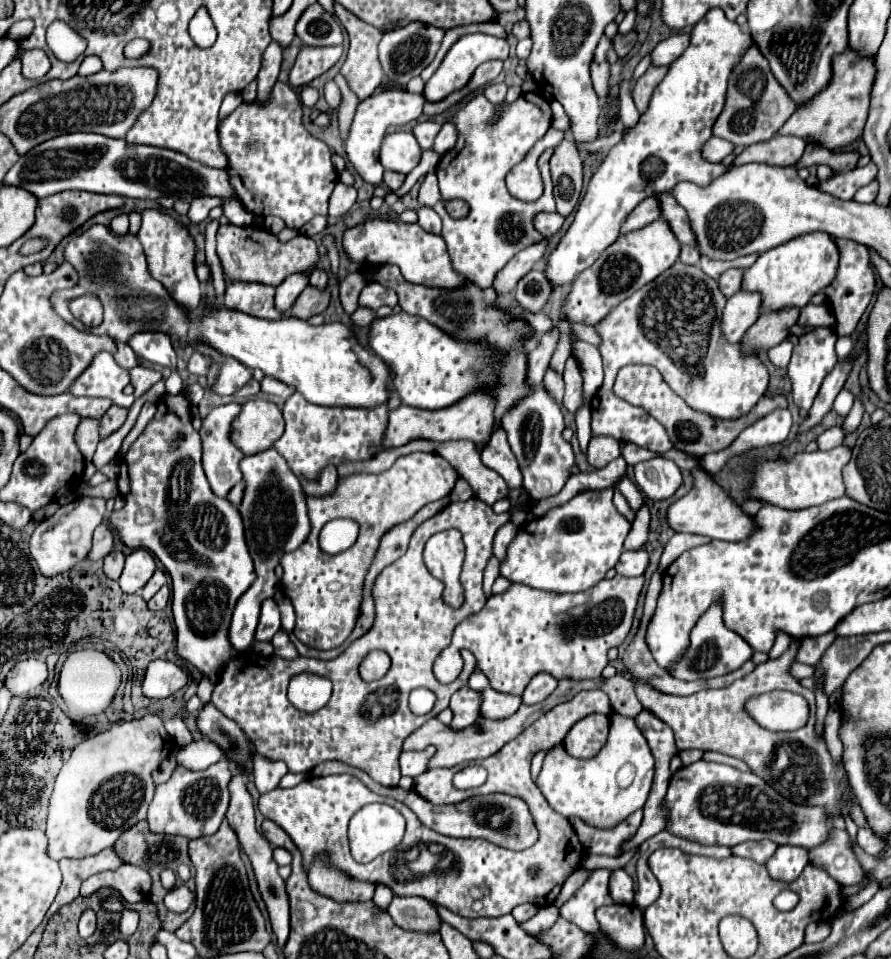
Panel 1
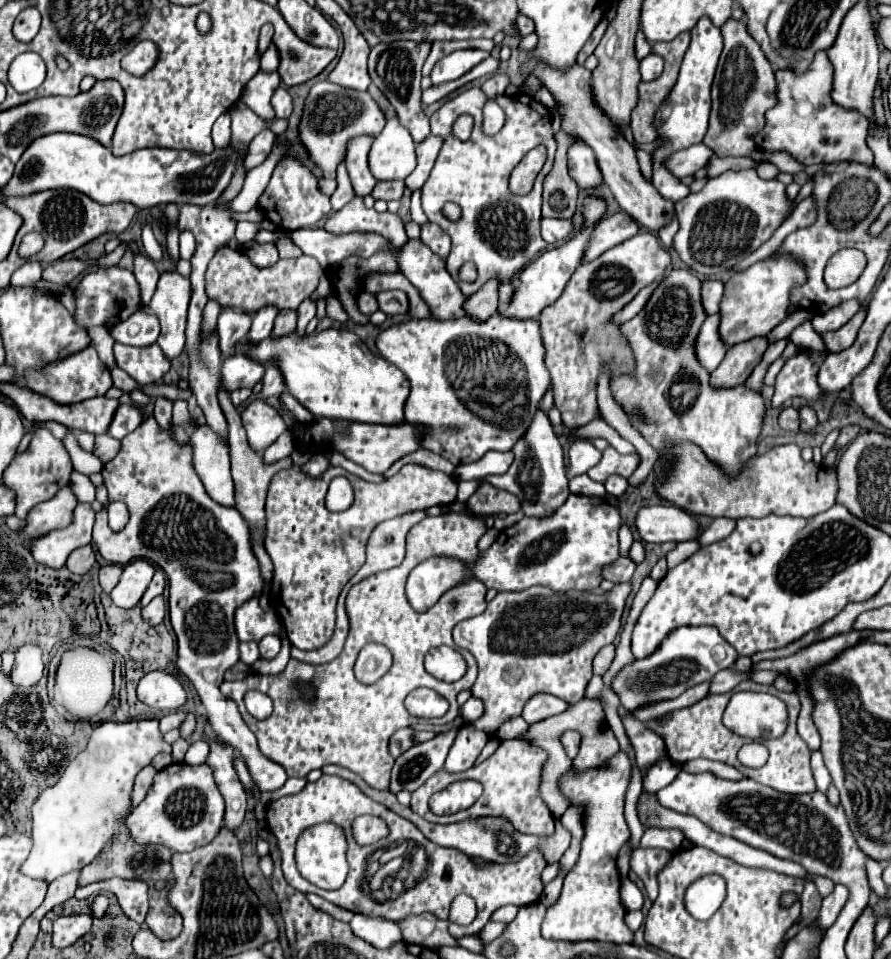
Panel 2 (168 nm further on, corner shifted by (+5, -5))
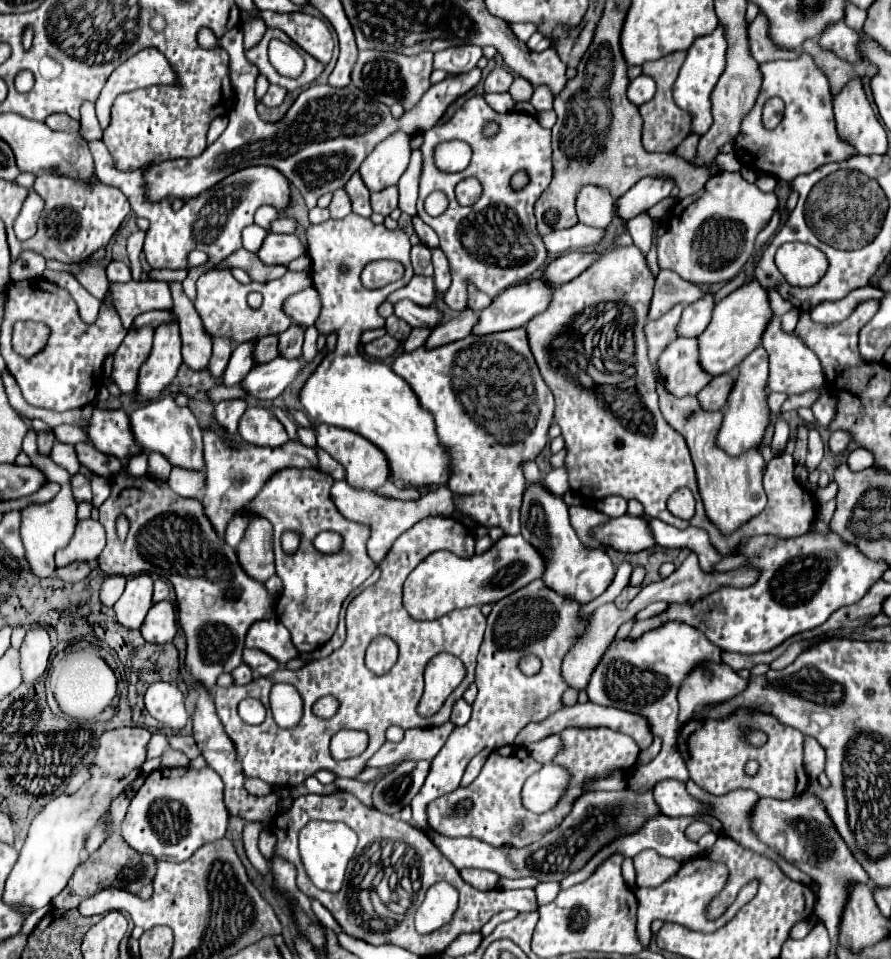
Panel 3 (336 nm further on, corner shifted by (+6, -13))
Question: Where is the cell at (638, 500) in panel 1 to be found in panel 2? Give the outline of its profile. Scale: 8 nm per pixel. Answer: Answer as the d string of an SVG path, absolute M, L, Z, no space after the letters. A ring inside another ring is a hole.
M621 526L621 530L619 530L619 550L621 550L621 556L629 556L631 544L633 544L633 530L629 526Z

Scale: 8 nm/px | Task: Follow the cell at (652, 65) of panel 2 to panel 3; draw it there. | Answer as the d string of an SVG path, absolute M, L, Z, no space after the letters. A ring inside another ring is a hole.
M640 74L628 86L628 100L634 102L636 106L640 106L640 104L652 100L654 92L656 92L656 82L652 78L648 78L646 74Z

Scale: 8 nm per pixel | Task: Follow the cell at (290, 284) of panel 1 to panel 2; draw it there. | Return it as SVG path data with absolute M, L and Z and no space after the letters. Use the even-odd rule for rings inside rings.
M259 310L259 314L255 314L253 324L247 332L247 342L257 344L261 340L265 340L267 336L271 336L271 326L275 322L275 310Z

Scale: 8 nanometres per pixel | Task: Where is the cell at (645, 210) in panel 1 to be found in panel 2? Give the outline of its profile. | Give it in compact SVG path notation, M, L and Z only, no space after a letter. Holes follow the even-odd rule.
M617 212L617 214L609 216L607 220L601 220L595 226L595 230L591 232L591 238L587 242L587 250L583 254L583 262L595 260L597 256L607 252L615 244L621 244L621 242L633 238L637 232L639 232L637 222L625 212Z

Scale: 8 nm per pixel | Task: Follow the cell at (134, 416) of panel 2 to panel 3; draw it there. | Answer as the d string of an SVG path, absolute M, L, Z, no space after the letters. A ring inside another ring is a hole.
M166 396L158 402L150 402L148 406L134 410L134 414L130 414L130 428L134 430L134 438L138 438L138 444L142 448L162 452L170 460L170 464L194 470L204 468L202 428L190 408L178 408L174 404L174 398Z

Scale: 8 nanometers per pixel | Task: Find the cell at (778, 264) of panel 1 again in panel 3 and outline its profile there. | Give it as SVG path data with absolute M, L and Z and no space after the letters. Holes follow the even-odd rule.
M750 280L722 298L712 314L708 328L698 336L700 344L700 364L712 376L732 372L738 362L742 362L756 346L762 342L762 334L766 332L766 322L772 318L772 308L768 300L768 290L762 288L756 280Z

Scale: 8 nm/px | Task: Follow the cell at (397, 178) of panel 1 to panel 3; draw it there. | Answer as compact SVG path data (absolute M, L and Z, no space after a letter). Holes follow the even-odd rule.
M390 186L386 190L372 194L372 210L374 212L388 216L394 208L398 208L398 188L396 186Z

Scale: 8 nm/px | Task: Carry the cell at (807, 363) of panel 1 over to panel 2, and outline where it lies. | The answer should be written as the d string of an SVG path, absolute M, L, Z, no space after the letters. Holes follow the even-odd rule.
M799 408L799 414L801 414L801 432L813 432L815 428L817 428L817 424L819 424L819 420L817 420L817 414L811 410L811 408Z

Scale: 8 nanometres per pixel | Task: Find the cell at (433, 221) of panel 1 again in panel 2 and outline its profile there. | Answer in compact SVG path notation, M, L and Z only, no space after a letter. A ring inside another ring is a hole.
M423 224L421 226L421 240L425 246L429 246L439 258L447 260L451 250L451 238L447 232L443 232L437 224Z

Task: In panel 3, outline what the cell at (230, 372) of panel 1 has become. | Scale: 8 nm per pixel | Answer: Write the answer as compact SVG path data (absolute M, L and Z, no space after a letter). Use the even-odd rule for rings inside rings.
M278 356L266 364L256 364L250 374L240 382L240 386L252 398L274 400L296 378L300 368L300 360L286 360Z

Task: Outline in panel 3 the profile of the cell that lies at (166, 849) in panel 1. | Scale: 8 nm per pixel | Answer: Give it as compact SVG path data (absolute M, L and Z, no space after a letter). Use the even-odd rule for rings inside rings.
M112 832L104 844L90 854L90 858L78 866L78 870L74 872L74 884L72 880L68 882L66 890L62 890L52 904L56 908L62 910L70 910L70 908L78 908L78 904L90 896L94 896L96 892L100 892L102 888L114 886L114 888L122 888L128 890L132 894L138 894L140 898L150 898L152 896L152 880L156 874L156 858L150 858L150 854L138 854L136 850L132 850L124 838L118 832Z

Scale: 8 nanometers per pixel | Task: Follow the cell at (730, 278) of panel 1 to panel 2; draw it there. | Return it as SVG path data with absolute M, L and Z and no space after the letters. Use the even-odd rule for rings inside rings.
M705 280L701 284L701 304L707 316L719 312L719 298L723 296L723 284L719 280Z

